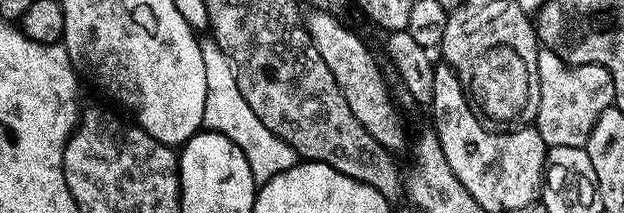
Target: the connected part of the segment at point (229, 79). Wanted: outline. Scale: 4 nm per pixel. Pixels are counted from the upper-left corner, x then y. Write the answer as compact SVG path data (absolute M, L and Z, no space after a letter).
M211 39L200 41L202 63L206 67L206 107L203 128L213 133L227 133L229 139L244 150L246 159L252 164L252 174L257 183L269 181L276 173L289 169L294 163L292 148L269 133L261 125L258 115L250 111L250 103L242 99L242 91L236 86L236 70L230 67L225 53L220 52L218 43Z

